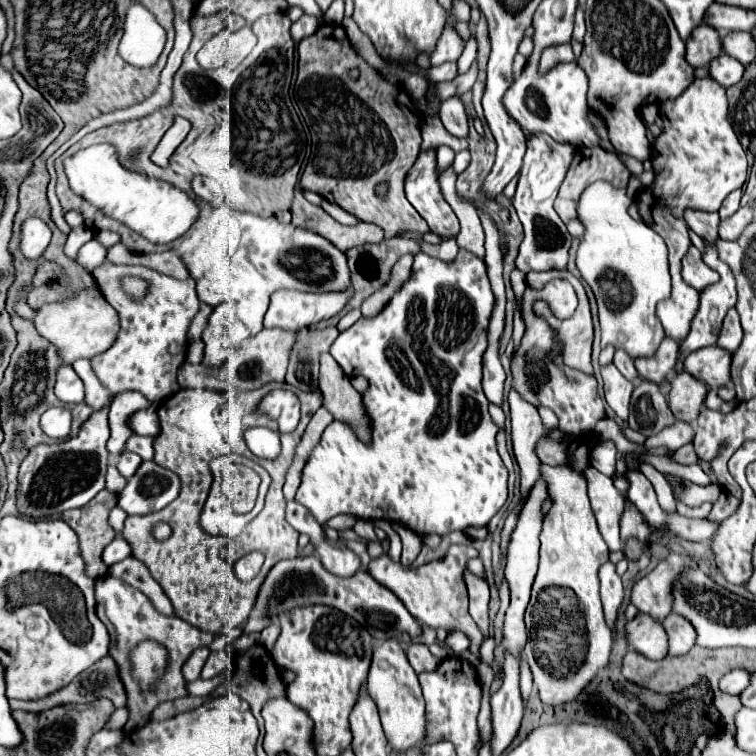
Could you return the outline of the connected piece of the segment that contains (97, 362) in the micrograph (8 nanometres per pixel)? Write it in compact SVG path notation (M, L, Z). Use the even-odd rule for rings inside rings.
M103 261L103 265L93 271L93 277L103 297L119 313L121 321L121 331L117 335L115 345L91 359L97 377L105 383L105 387L109 387L111 395L135 389L141 391L153 403L165 401L169 395L179 391L177 371L185 361L187 331L201 307L195 293L195 281L191 277L185 281L177 281L147 267L121 267L111 265L107 261ZM125 277L137 277L147 281L147 293L143 299L131 299L125 293L121 285Z

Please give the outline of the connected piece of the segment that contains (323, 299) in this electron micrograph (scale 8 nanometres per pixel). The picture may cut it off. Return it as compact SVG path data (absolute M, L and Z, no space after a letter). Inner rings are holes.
M279 289L271 295L271 305L265 313L265 327L281 327L299 331L335 317L351 301L353 291L301 293Z

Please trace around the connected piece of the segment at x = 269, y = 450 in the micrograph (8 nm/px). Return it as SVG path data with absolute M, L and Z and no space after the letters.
M254 427L245 432L247 447L259 458L274 459L281 452L279 432L265 427Z

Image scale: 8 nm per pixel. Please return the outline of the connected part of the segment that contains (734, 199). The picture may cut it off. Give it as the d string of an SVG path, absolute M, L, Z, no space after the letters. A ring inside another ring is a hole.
M737 189L737 191L733 191L727 199L725 199L725 203L721 205L721 209L719 209L719 215L721 215L721 219L725 219L725 217L731 217L737 209L739 209L739 201L741 201L741 195L743 195L743 191L741 189Z

